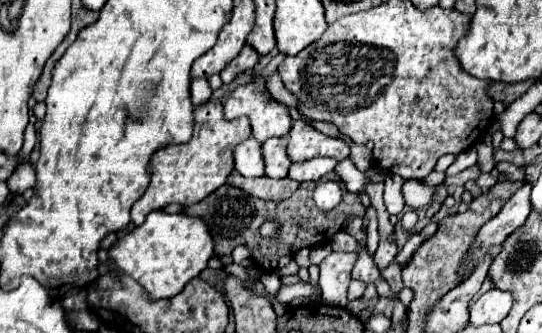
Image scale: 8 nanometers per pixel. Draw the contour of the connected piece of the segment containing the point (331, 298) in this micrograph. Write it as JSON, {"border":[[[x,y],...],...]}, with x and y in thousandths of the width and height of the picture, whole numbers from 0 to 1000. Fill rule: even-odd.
{"border":[[[613,754],[594,790],[590,790],[590,868],[594,868],[594,904],[601,916],[627,916],[638,922],[638,868],[646,850],[646,820],[659,784],[657,757]]]}

